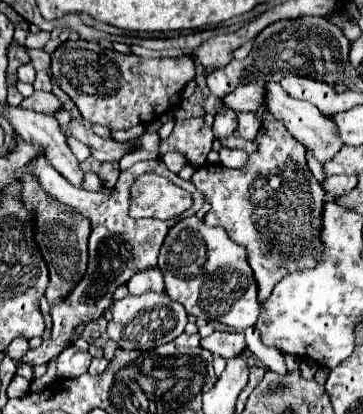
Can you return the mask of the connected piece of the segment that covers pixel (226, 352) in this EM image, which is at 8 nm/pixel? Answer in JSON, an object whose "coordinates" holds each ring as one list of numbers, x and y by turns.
{"coordinates":[[214,331,212,335,202,337,200,345,202,345,202,349,208,349,212,355,220,355,224,359,236,357,236,353,242,353,246,349,242,333,218,333,218,331]]}

